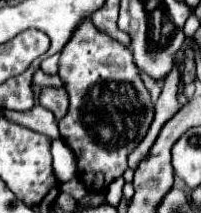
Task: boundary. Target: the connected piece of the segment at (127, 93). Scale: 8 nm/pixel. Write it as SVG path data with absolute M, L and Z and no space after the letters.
M91 18L87 22L79 22L79 30L71 36L71 42L61 50L59 60L59 76L63 80L63 88L69 94L69 110L59 120L59 132L63 142L73 150L77 160L77 176L87 188L87 192L101 194L113 180L121 178L127 170L127 156L135 150L135 146L147 134L153 122L153 102L151 96L139 76L139 68L133 62L133 54L121 42L107 38L101 30L95 30Z

